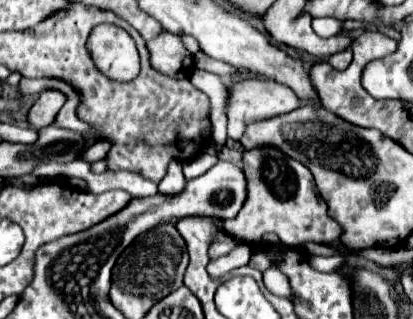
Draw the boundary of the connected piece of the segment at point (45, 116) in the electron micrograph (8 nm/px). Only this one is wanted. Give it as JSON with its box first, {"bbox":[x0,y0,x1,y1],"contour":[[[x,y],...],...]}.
{"bbox":[27,90,65,130],"contour":[[[47,90],[39,96],[39,100],[29,108],[29,114],[27,114],[27,120],[29,124],[35,128],[35,130],[41,130],[49,124],[53,124],[59,108],[63,106],[63,100],[65,96],[57,90]]]}

